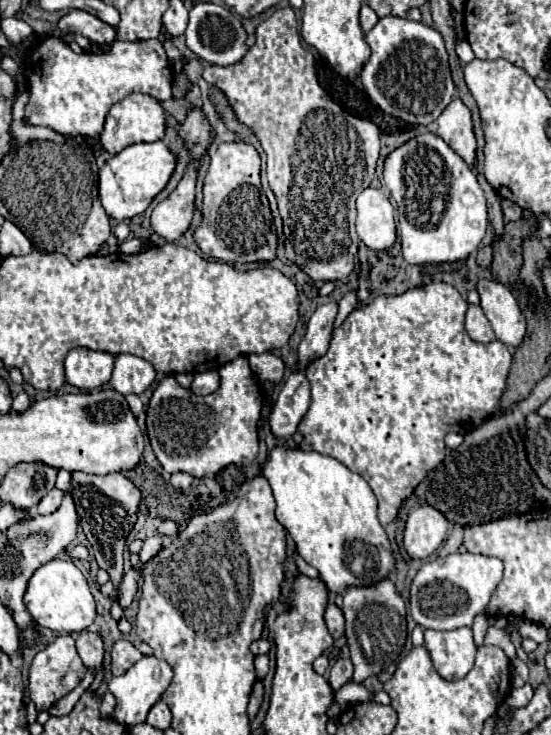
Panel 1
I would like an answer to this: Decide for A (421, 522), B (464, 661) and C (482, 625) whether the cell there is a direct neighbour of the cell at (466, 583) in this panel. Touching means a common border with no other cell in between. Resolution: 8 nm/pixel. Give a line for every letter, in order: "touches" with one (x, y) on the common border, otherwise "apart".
A: touches (427, 559)
B: touches (448, 629)
C: touches (475, 616)

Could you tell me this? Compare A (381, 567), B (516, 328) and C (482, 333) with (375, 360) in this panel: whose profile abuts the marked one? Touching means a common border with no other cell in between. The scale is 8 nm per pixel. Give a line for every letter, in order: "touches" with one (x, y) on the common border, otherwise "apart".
A: touches (351, 471)
B: touches (504, 344)
C: touches (469, 334)

